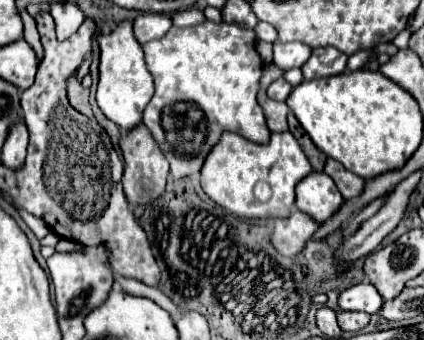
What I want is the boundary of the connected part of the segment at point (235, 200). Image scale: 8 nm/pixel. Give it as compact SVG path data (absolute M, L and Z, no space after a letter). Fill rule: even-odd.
M226 132L202 166L202 188L218 206L226 208L238 218L288 218L296 210L296 184L308 174L312 174L312 166L290 132L272 134L270 142L264 146ZM258 182L266 182L272 190L266 202L258 200L254 194L254 186Z

